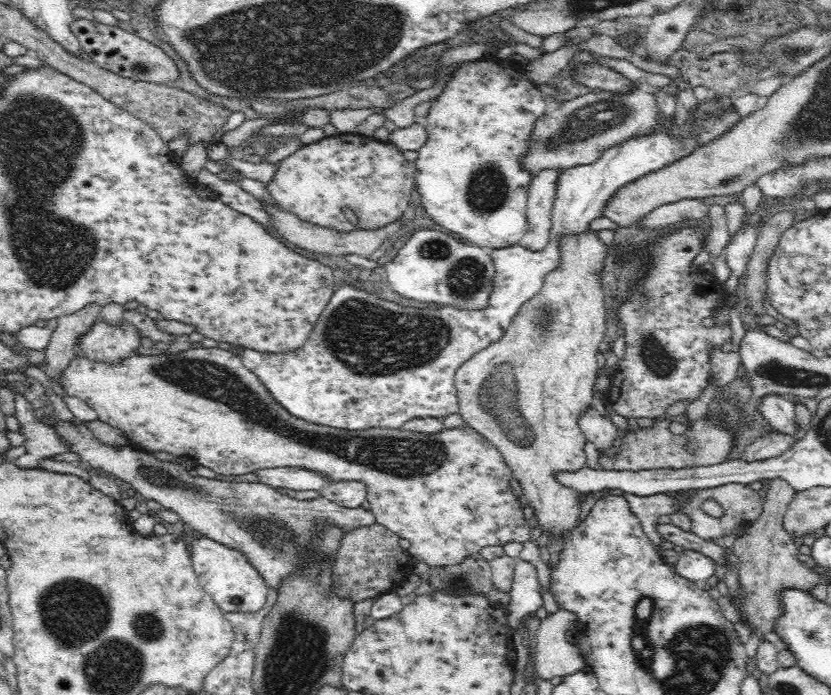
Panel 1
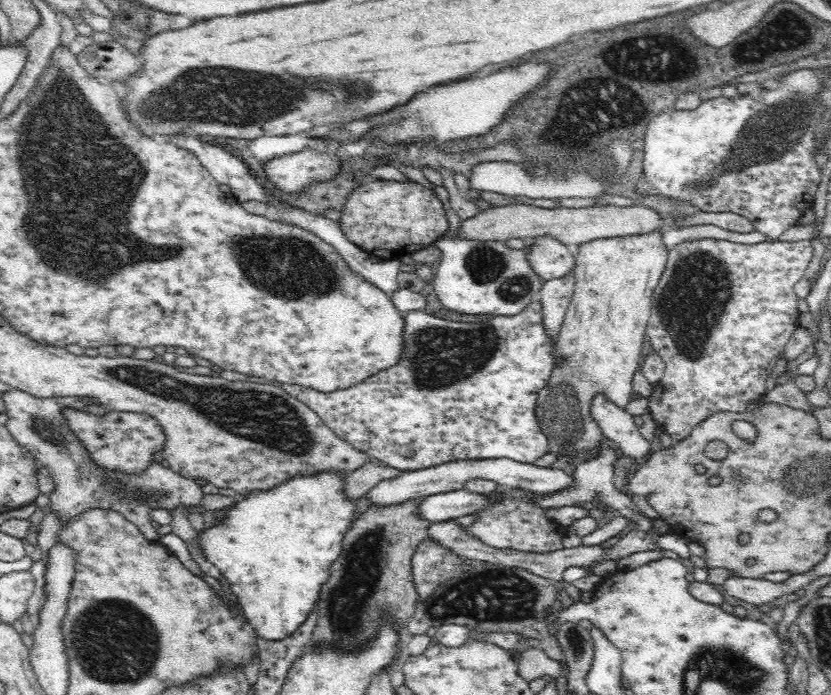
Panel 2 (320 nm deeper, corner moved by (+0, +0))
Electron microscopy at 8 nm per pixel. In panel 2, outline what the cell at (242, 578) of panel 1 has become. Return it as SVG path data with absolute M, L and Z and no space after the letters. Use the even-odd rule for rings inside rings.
M318 473L312 476L290 477L284 482L277 484L278 486L271 490L255 491L250 495L246 495L243 499L240 498L240 502L236 502L236 504L228 508L224 520L216 523L211 528L198 532L195 544L200 548L202 556L220 571L225 581L228 580L227 590L232 594L233 598L238 599L242 612L246 614L246 618L256 631L256 634L268 639L281 639L286 634L291 633L304 620L304 616L307 616L308 610L312 608L312 604L316 600L316 594L318 594L320 582L325 581L325 578L328 577L326 568L341 553L339 540L343 537L343 532L349 525L349 522L355 519L359 513L358 508L352 504L352 501L344 497L344 493L342 493L342 479L343 475L336 473Z

